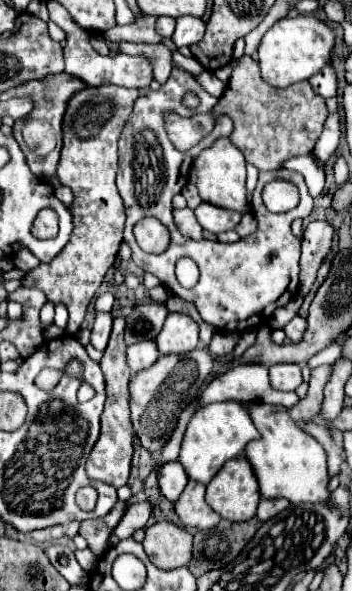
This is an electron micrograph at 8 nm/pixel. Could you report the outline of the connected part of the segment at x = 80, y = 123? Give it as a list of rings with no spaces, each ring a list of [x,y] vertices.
[[[95,87],[77,91],[63,115],[63,149],[57,165],[57,177],[61,185],[71,187],[75,199],[71,213],[75,217],[75,229],[65,249],[55,261],[41,263],[33,269],[23,285],[41,289],[49,301],[61,303],[69,311],[67,333],[75,335],[83,321],[89,301],[95,297],[105,273],[113,267],[115,255],[123,241],[125,207],[115,187],[117,173],[117,139],[137,99],[137,89],[127,87]]]

